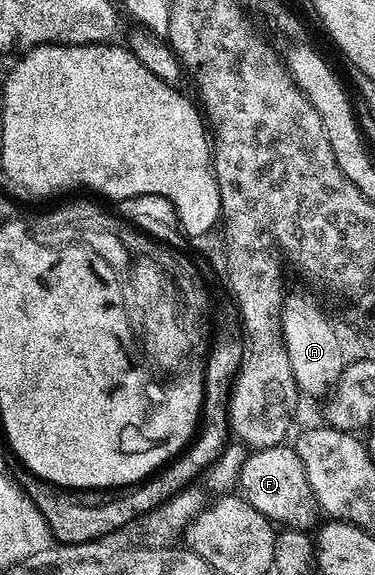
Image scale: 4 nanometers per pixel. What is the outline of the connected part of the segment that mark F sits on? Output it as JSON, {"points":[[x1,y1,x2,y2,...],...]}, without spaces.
{"points":[[291,445,252,450,239,468,239,484,239,493,251,506,258,508,258,512,262,512,262,516,266,516,269,522,284,522,280,524,293,530,306,531,311,531,317,525,318,505,315,494,307,479,306,468]]}

